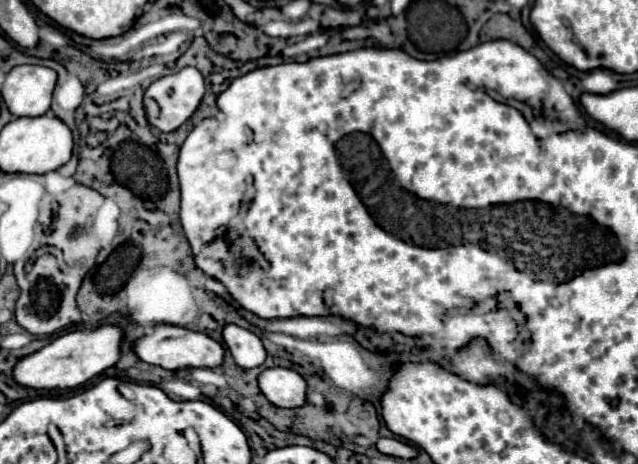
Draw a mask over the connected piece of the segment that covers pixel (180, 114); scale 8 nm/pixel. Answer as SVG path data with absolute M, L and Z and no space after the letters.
M187 66L187 68L181 68L175 74L159 78L157 82L153 82L145 90L145 96L143 96L143 104L145 104L149 124L153 124L161 132L177 130L197 110L203 94L205 94L205 80L203 80L203 76L201 76L201 72L197 68Z

